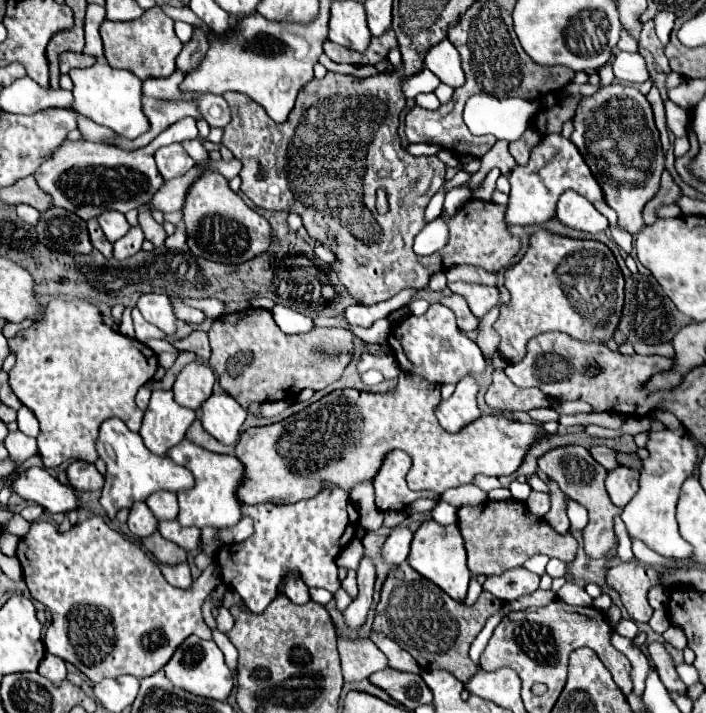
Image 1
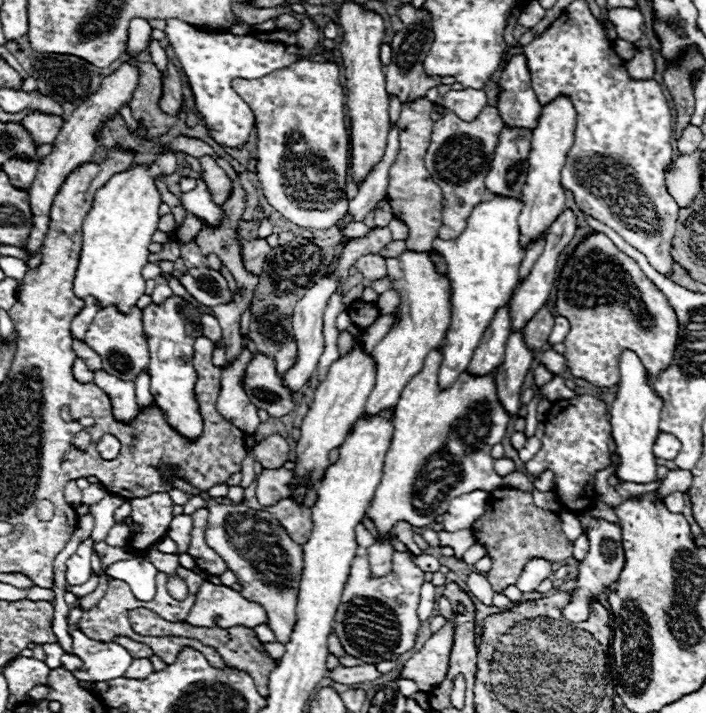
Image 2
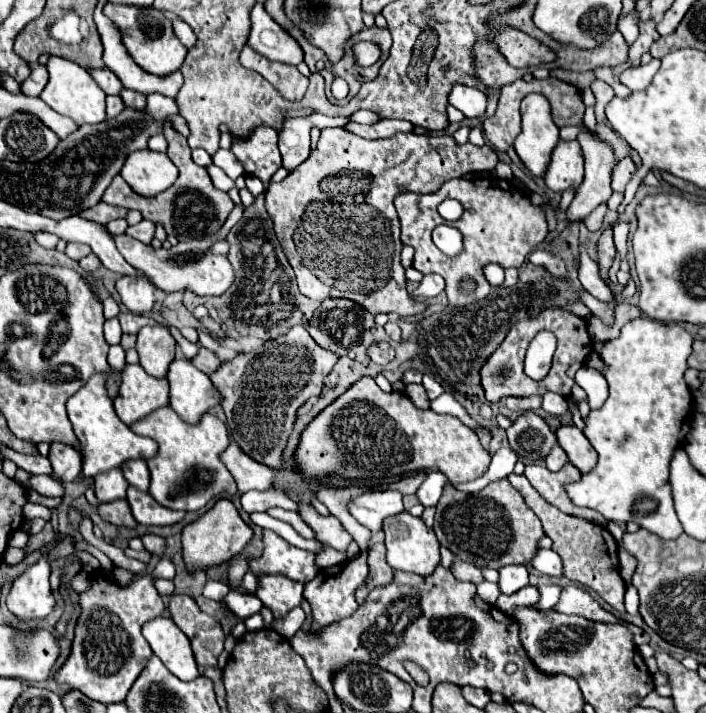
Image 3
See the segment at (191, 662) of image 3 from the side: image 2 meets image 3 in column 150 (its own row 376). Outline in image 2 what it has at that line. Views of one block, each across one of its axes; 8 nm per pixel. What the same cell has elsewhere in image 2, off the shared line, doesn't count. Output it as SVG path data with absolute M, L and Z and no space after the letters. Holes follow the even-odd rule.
M624 350L620 354L620 382L618 382L618 392L616 400L612 402L610 408L610 424L612 424L612 436L618 444L618 454L620 454L620 468L618 476L624 482L654 482L656 480L656 464L654 464L654 440L660 432L658 422L660 422L660 412L664 408L664 400L654 392L654 388L648 384L648 374L644 364L638 360L638 356L632 350Z

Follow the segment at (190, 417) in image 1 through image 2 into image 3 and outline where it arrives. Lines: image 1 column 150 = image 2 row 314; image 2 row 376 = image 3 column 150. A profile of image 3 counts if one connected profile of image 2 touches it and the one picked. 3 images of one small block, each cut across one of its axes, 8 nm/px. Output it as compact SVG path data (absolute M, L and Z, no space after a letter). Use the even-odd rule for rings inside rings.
M126 364L118 396L114 398L118 418L130 426L162 406L168 406L168 380L146 374L140 364Z

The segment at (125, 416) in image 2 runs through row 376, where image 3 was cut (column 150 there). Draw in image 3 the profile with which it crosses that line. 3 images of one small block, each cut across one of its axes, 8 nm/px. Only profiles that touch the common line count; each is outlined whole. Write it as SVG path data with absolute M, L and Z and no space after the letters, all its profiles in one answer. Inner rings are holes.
M150 94L146 96L146 110L150 110L150 116L154 120L162 120L178 114L178 106L174 99L162 94Z

